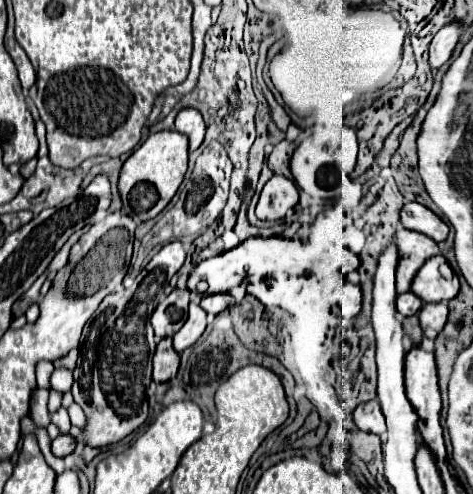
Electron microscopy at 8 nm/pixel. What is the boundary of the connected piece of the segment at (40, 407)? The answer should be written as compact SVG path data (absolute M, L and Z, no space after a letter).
M35 389L35 395L31 397L31 415L49 415L47 399L49 399L47 389Z

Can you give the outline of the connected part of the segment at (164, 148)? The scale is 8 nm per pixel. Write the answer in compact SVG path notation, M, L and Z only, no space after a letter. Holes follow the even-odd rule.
M177 131L151 133L147 137L147 141L139 149L135 149L131 153L131 157L121 167L121 175L119 175L117 185L119 185L121 203L123 203L123 209L127 211L127 215L133 217L135 223L143 223L143 221L157 217L167 207L167 203L173 199L173 195L177 193L185 171L187 171L187 137L179 135ZM139 183L147 183L147 185L155 187L155 191L157 191L157 201L147 211L133 211L129 205L129 193Z

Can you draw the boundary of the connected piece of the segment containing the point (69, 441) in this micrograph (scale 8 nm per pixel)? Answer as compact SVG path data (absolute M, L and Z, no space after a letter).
M65 433L65 435L59 435L57 439L53 439L51 451L53 451L57 457L67 457L67 455L71 455L71 453L75 451L75 445L77 445L75 437L69 435L69 433Z

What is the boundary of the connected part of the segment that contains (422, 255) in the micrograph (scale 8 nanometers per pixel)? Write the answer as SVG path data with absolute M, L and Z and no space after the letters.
M409 229L395 231L395 245L399 249L399 263L397 263L397 293L407 293L411 279L419 271L419 267L433 255L439 253L439 245L423 235Z

